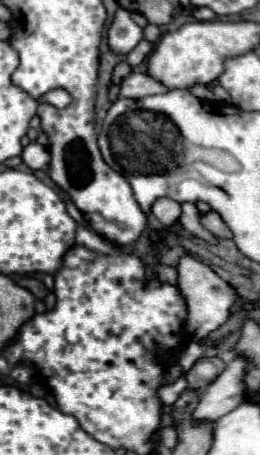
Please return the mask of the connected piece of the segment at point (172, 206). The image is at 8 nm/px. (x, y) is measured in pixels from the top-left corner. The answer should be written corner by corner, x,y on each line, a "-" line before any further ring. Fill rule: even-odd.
161,197
157,199
157,203
153,205
151,213
165,225
165,227
171,227
179,215
181,215
181,205
175,201
175,199
169,199
169,197

